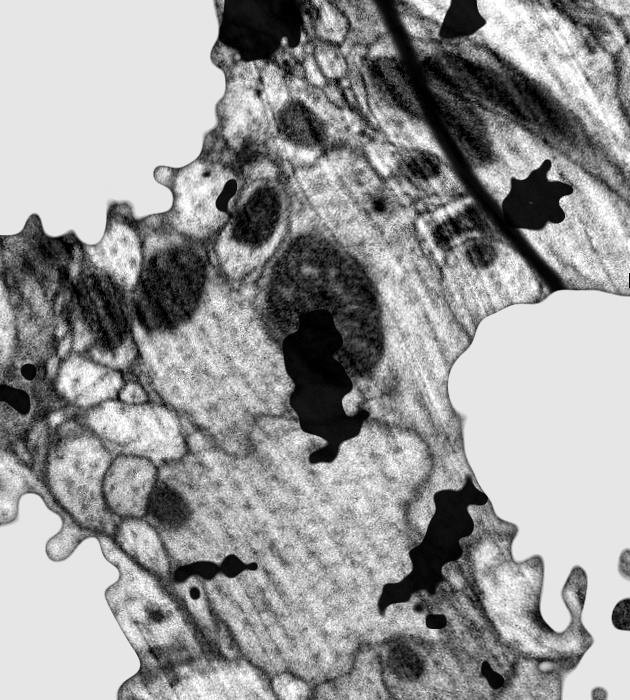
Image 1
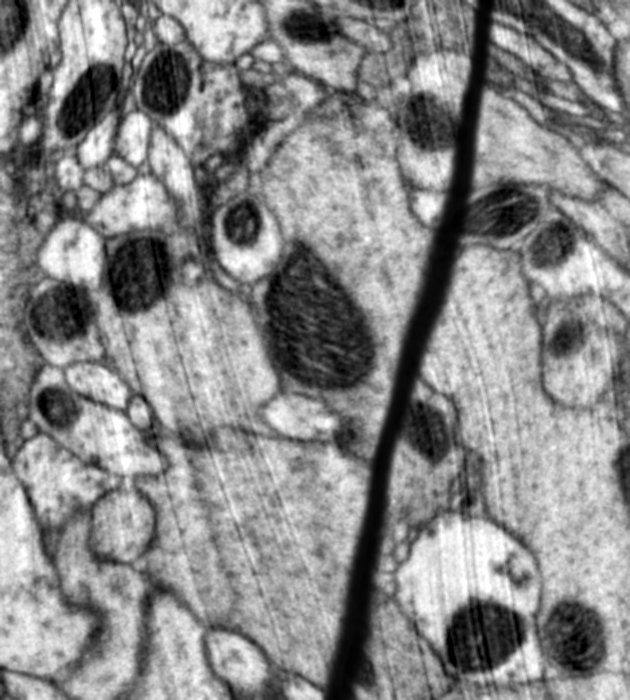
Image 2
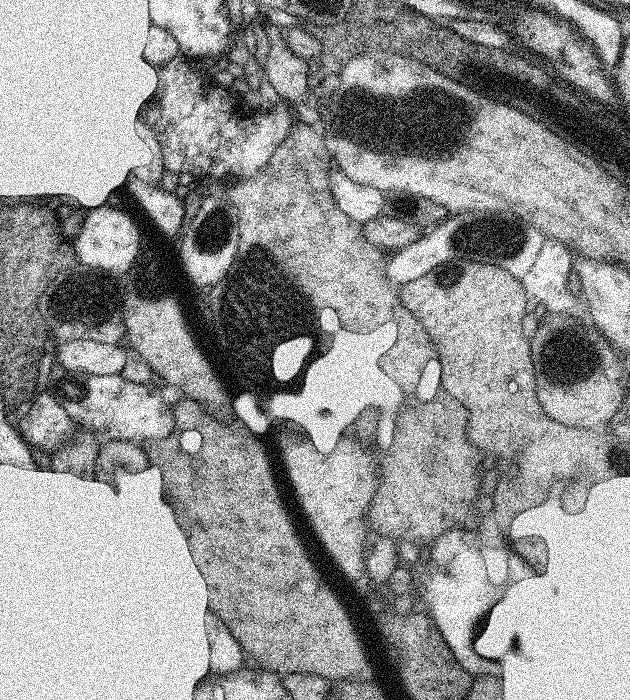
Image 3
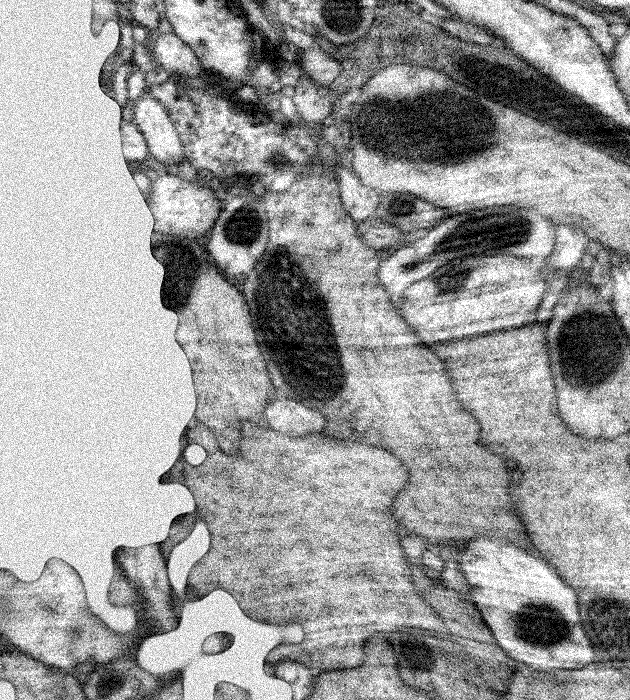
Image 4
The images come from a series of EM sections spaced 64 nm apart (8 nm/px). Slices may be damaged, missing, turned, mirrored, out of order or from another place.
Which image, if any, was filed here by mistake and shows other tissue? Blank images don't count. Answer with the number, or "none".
none

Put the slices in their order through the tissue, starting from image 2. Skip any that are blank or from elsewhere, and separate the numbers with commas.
2, 3, 4, 1

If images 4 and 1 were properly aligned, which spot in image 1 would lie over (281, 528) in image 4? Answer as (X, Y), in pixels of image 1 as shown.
(282, 525)

